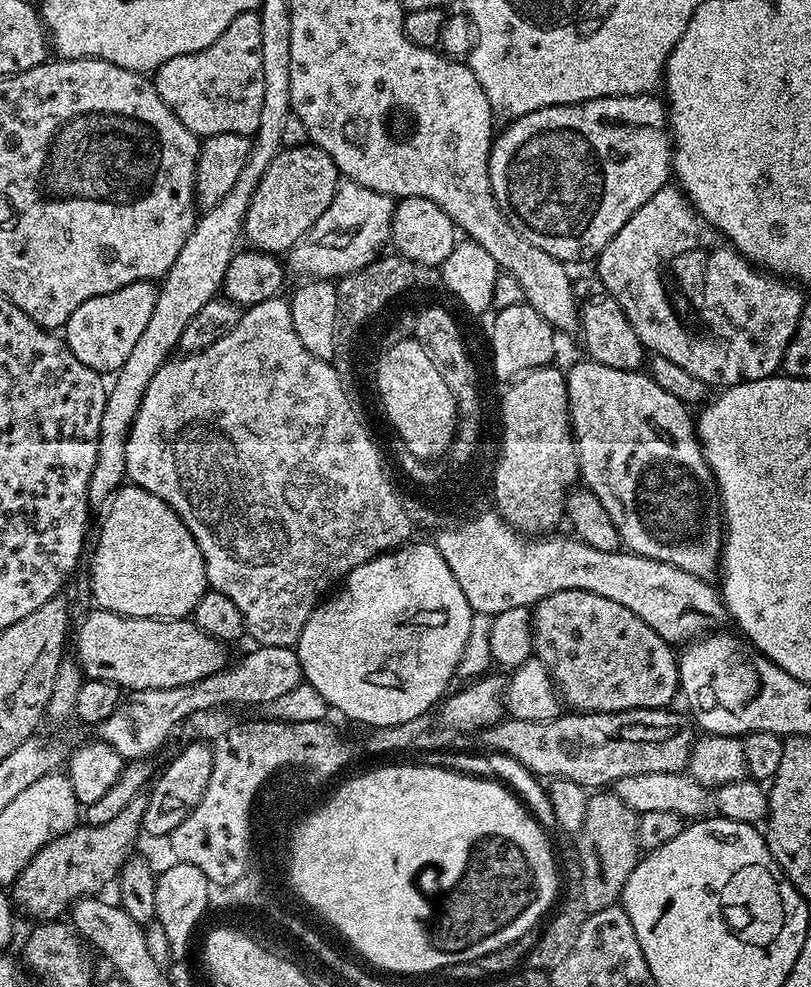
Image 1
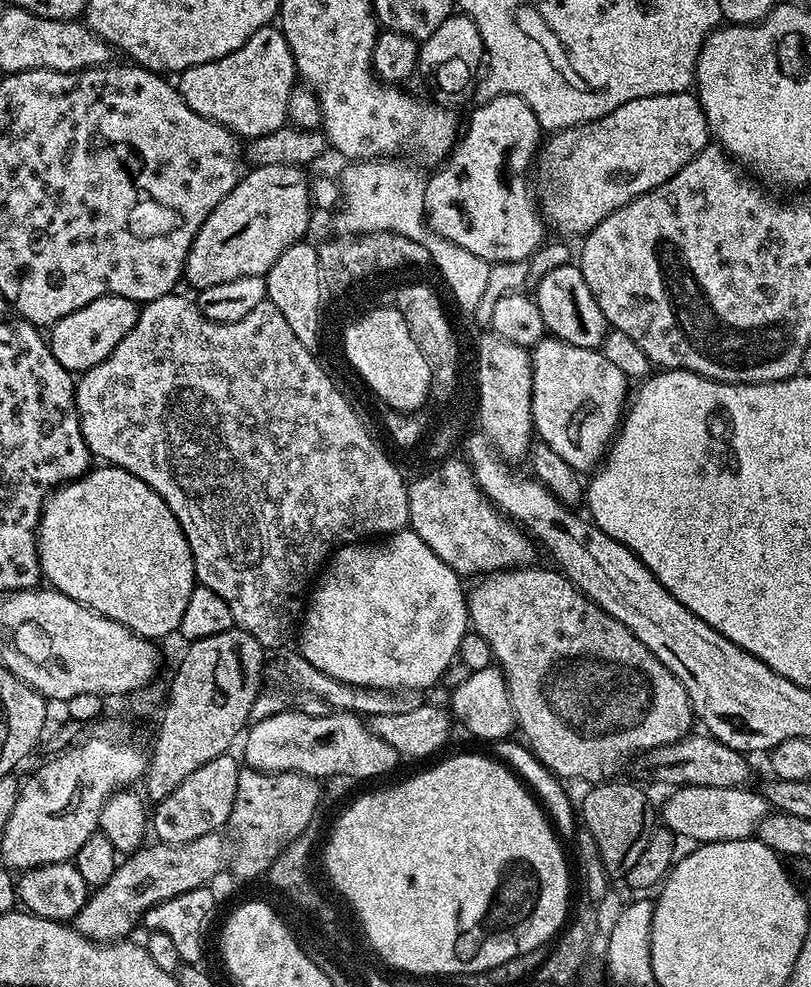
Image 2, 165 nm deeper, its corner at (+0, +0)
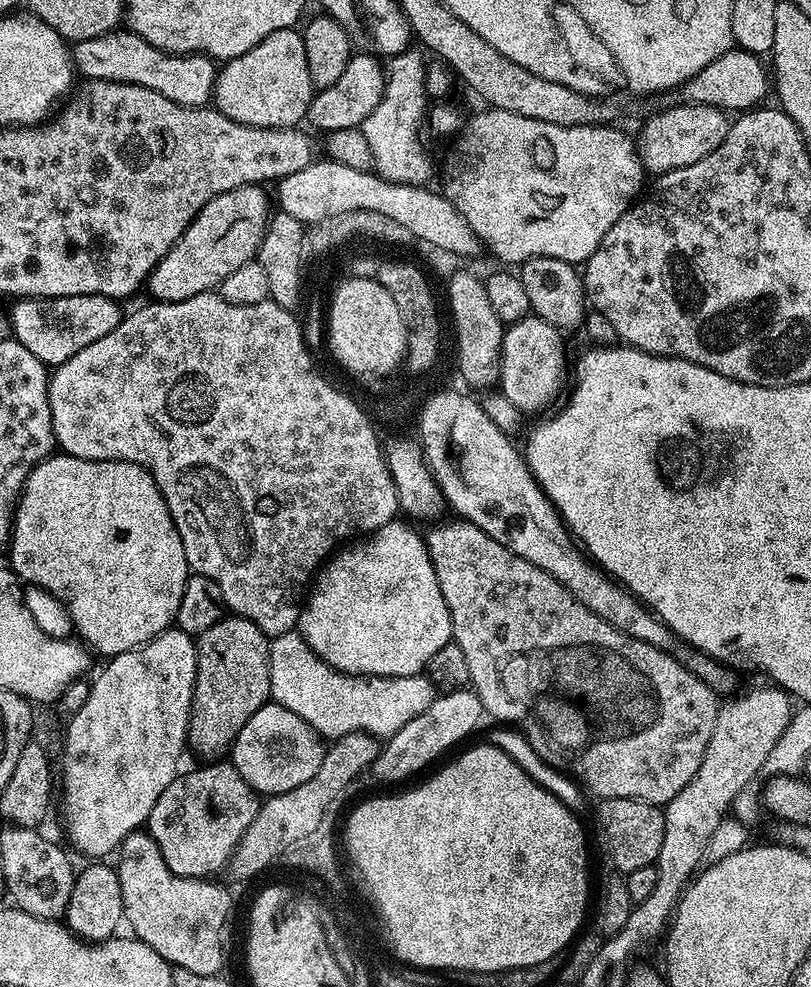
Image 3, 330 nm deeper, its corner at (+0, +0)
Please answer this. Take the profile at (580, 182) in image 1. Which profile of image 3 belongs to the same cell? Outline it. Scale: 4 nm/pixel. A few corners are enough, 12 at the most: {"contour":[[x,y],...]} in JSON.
{"contour":[[679,102],[638,136],[652,174],[694,166],[722,146],[723,108]]}

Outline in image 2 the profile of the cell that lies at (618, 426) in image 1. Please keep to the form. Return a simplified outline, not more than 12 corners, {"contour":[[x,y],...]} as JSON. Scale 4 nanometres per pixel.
{"contour":[[595,348],[531,349],[532,426],[577,473],[603,461],[630,381]]}

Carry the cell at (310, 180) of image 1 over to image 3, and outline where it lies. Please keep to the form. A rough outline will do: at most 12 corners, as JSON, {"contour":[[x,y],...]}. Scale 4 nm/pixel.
{"contour":[[243,184],[202,206],[148,275],[153,301],[219,289],[257,259],[270,196]]}

